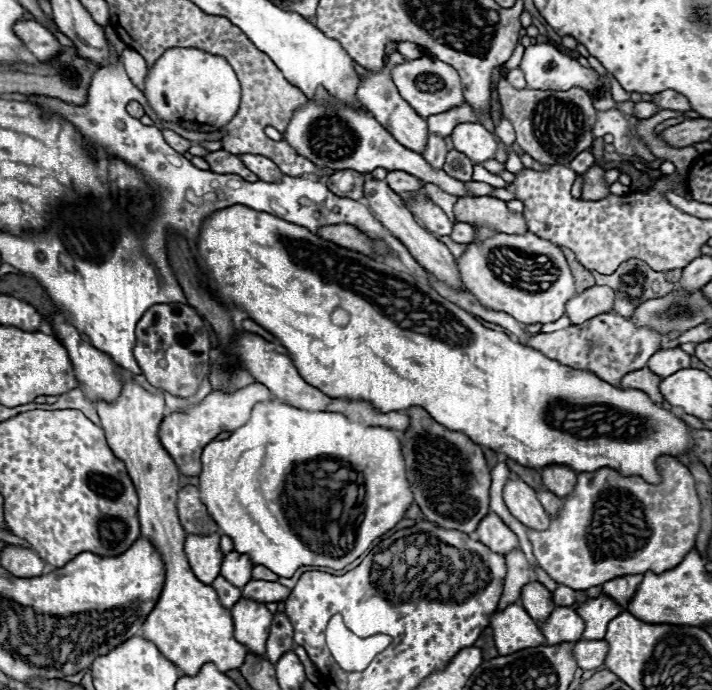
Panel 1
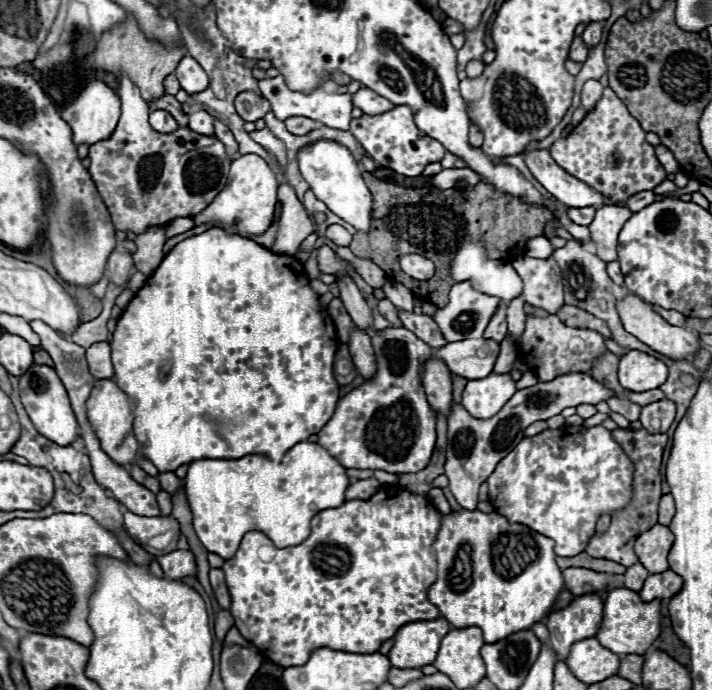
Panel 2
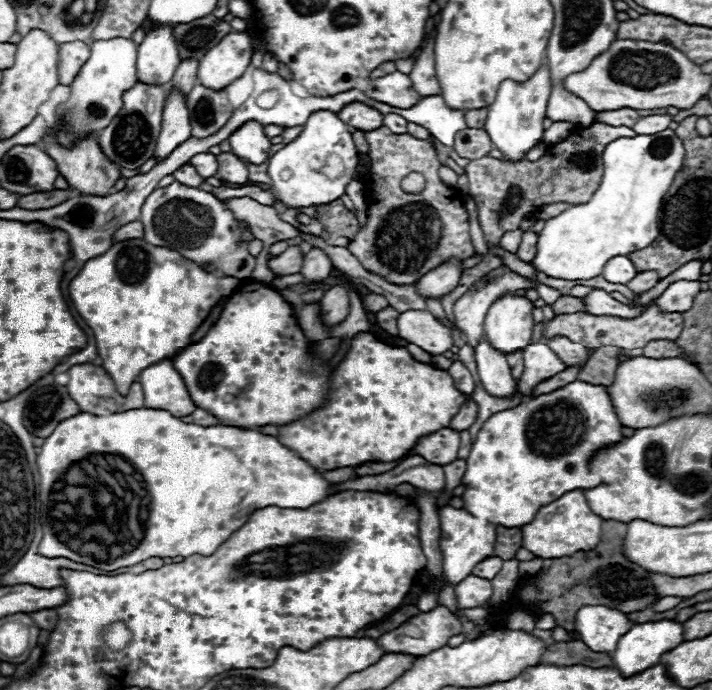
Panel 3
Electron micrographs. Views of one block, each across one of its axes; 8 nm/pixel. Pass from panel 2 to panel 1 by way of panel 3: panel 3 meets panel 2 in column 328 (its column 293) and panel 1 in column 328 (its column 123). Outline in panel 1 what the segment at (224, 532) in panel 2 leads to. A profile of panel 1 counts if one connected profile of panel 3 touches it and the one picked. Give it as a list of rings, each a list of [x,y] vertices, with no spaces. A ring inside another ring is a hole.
[[[272,398],[268,402],[254,404],[250,420],[244,426],[234,430],[230,438],[214,440],[204,448],[204,452],[202,452],[202,474],[200,474],[200,486],[198,488],[202,492],[202,500],[204,500],[210,516],[220,526],[222,534],[226,534],[234,540],[234,550],[240,552],[240,554],[248,554],[254,564],[262,564],[282,578],[292,578],[292,574],[300,566],[326,566],[326,568],[342,570],[344,566],[354,562],[360,554],[364,554],[364,550],[368,550],[370,544],[376,538],[380,538],[382,534],[392,530],[404,518],[406,510],[414,502],[410,482],[406,478],[406,462],[404,462],[402,446],[400,446],[398,436],[392,430],[372,428],[372,426],[366,426],[364,422],[352,422],[340,412],[308,414],[306,410],[294,408],[294,406],[290,406],[282,400],[276,400],[276,398]]]

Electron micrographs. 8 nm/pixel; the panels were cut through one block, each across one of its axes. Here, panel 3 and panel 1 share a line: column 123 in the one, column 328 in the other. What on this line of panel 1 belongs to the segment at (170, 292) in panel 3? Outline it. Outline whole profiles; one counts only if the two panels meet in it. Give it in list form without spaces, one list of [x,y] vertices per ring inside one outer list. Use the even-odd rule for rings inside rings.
[[[240,206],[224,208],[224,212],[214,212],[204,222],[202,232],[200,232],[200,240],[198,240],[198,254],[204,262],[206,276],[212,280],[212,290],[216,292],[218,300],[222,304],[236,304],[236,306],[244,308],[256,324],[260,324],[268,332],[272,332],[280,340],[280,344],[290,352],[290,356],[292,356],[298,372],[304,376],[304,380],[308,384],[320,388],[322,392],[326,392],[332,398],[364,400],[364,402],[370,402],[374,406],[374,410],[378,410],[382,414],[384,412],[406,412],[412,406],[420,406],[438,424],[442,424],[454,432],[464,432],[474,444],[488,446],[490,450],[504,454],[506,458],[516,460],[518,464],[534,468],[534,470],[542,470],[548,466],[568,466],[574,472],[596,472],[600,468],[612,468],[612,470],[620,472],[622,476],[640,476],[650,484],[660,484],[662,476],[656,468],[656,460],[660,456],[680,458],[694,448],[694,438],[692,438],[692,432],[688,430],[688,424],[684,420],[680,420],[678,416],[674,416],[670,410],[652,402],[646,392],[636,390],[636,388],[612,386],[612,384],[600,380],[592,372],[560,364],[556,360],[546,358],[542,352],[538,352],[530,346],[522,346],[518,342],[512,342],[508,334],[484,328],[472,314],[458,308],[454,302],[442,298],[434,288],[430,288],[426,282],[414,278],[412,274],[408,274],[404,270],[402,272],[394,270],[386,262],[368,258],[360,252],[340,248],[340,246],[336,246],[336,244],[332,244],[332,242],[308,232],[306,228],[292,224],[292,222],[280,220],[276,216],[268,216],[266,212],[252,212],[252,208],[240,208]],[[336,310],[344,310],[348,314],[348,322],[344,326],[332,322],[332,314]]]

